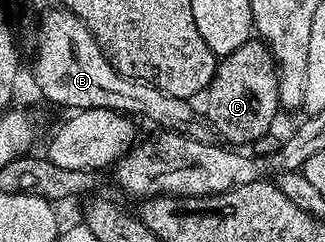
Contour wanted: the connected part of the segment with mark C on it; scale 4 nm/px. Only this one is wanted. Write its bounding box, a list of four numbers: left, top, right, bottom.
[204,40,280,148]

